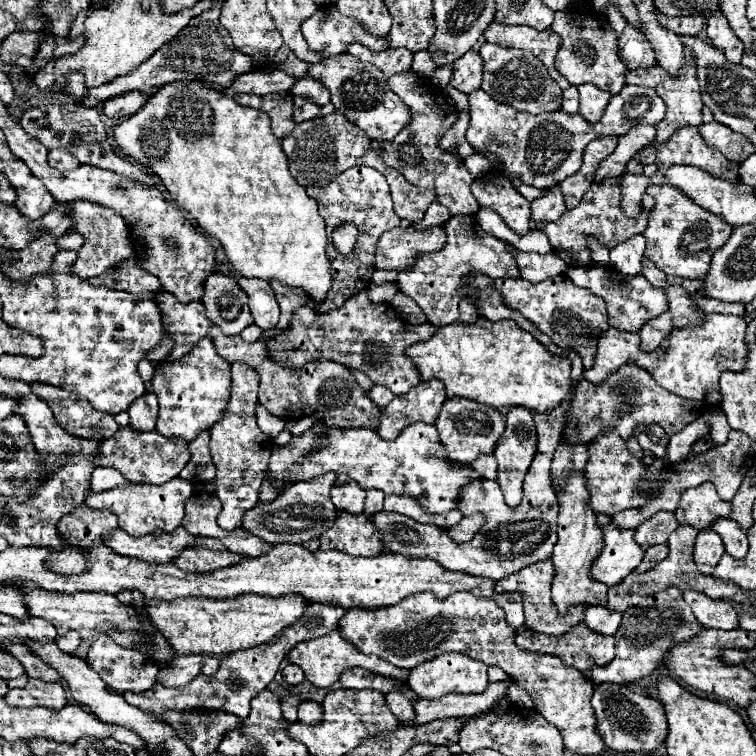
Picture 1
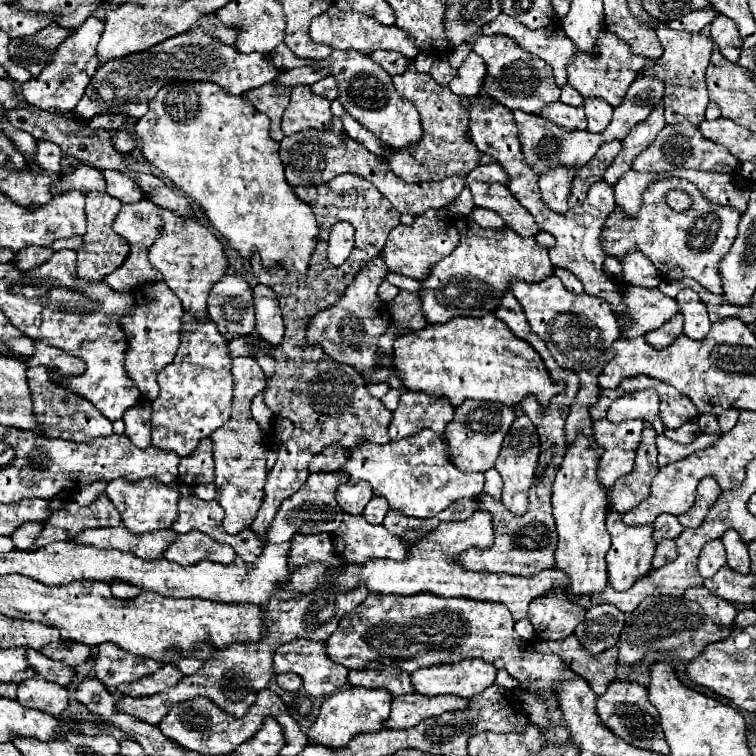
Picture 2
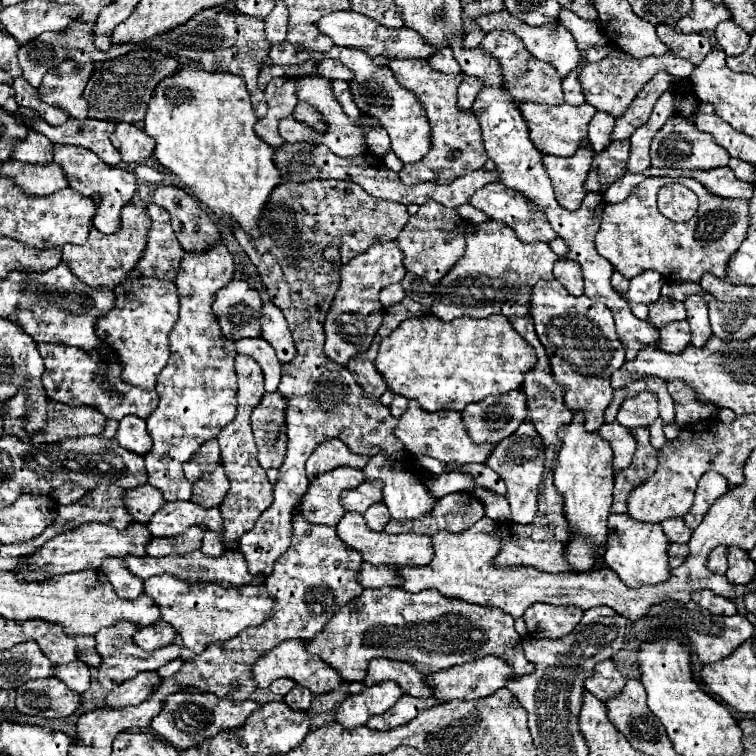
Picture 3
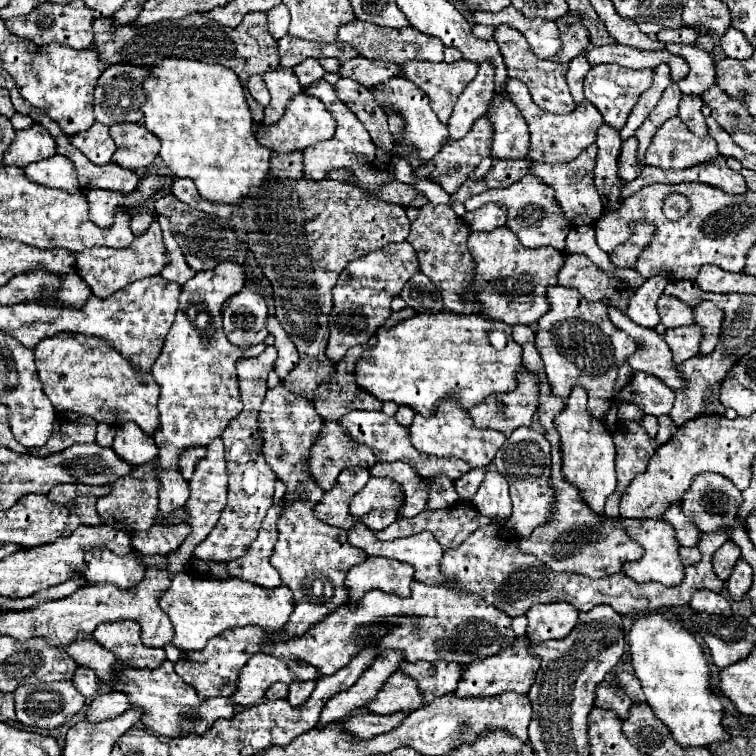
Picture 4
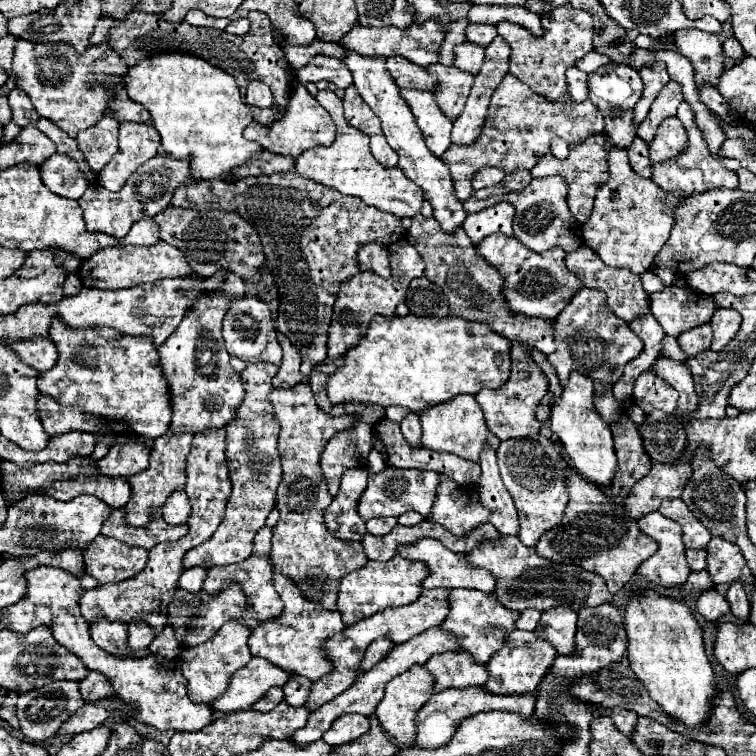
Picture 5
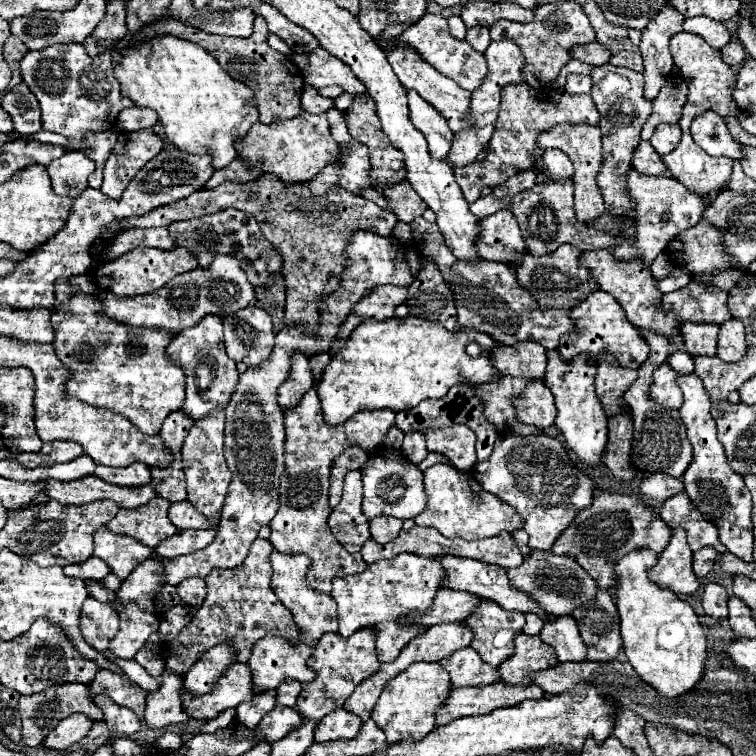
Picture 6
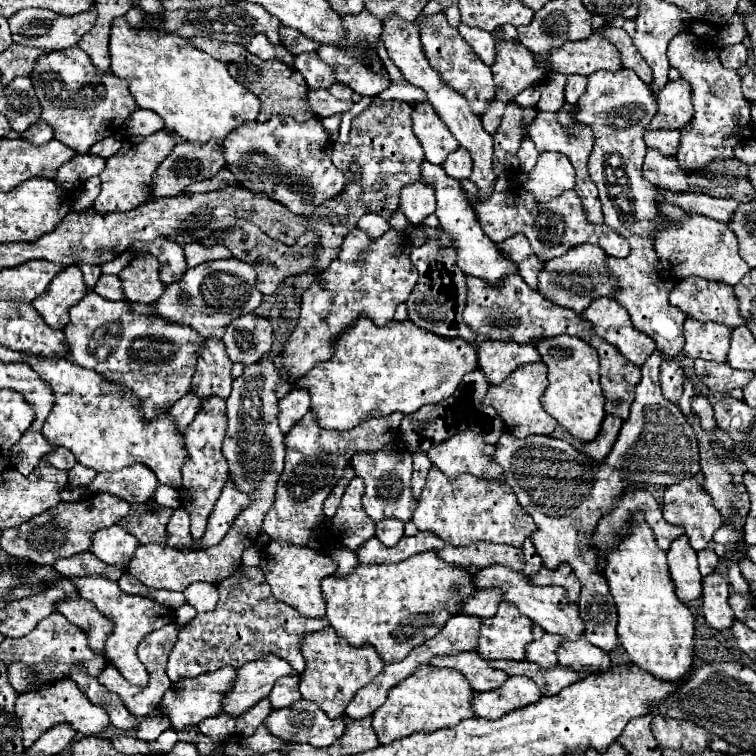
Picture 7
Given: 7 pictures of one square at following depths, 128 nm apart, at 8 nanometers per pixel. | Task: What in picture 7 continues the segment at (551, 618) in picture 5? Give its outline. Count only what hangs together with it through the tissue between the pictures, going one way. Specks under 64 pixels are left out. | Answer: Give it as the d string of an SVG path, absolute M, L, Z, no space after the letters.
M566 638L558 648L558 662L570 670L576 670L576 672L586 666L596 668L596 670L608 670L612 666L610 656L604 650L592 646L584 640L570 642Z

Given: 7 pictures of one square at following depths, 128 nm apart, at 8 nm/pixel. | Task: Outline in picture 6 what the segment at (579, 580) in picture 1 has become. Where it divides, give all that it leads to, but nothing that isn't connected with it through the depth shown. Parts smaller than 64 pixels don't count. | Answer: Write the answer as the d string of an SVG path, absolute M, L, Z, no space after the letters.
M552 350L548 356L548 368L544 382L552 390L558 416L556 416L556 428L564 434L568 448L572 448L580 460L584 460L590 466L598 466L602 462L602 454L608 442L608 420L604 414L604 408L594 392L594 376L596 376L596 364L590 362L590 356L574 356L572 360L562 360L558 350Z

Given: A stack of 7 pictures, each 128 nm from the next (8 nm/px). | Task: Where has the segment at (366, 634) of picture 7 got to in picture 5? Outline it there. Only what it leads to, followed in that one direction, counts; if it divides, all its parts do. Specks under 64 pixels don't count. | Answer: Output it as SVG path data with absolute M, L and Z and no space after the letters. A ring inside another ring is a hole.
M394 556L388 562L368 562L364 568L354 570L340 580L338 610L342 621L346 626L351 626L362 618L368 618L390 606L404 606L416 602L422 594L422 582L426 576L428 568L424 562L408 560L402 556ZM378 638L378 640L374 640L374 642L368 646L366 656L364 656L364 660L362 660L364 672L370 670L374 664L378 664L378 662L390 652L392 646L394 646L394 642L392 642L390 638Z

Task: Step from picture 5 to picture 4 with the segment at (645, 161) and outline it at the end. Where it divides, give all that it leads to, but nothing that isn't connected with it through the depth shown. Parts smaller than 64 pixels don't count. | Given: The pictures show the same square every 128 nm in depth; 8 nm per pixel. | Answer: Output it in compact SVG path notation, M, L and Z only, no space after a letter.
M636 136L628 138L622 144L622 152L620 152L620 158L618 158L618 172L620 172L622 182L630 182L636 176L640 176L642 164L638 160L638 140L636 140Z

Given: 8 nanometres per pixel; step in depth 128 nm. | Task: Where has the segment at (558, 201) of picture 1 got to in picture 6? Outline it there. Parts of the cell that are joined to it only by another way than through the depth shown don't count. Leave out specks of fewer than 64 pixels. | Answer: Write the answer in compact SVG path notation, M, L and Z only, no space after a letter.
M556 124L548 128L548 132L540 132L537 145L542 150L558 148L572 160L574 164L574 206L576 206L576 218L582 222L596 220L596 216L604 214L604 202L600 188L596 184L596 174L602 164L602 136L598 126L590 124Z

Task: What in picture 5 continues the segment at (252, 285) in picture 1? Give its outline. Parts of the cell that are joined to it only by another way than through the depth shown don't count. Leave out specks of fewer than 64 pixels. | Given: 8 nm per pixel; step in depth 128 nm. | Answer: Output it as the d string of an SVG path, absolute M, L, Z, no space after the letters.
M278 332L278 340L284 350L284 358L280 364L280 372L276 374L272 384L274 384L274 388L292 388L292 384L300 384L304 380L304 376L300 374L300 354L288 342L288 338L284 338L280 332Z

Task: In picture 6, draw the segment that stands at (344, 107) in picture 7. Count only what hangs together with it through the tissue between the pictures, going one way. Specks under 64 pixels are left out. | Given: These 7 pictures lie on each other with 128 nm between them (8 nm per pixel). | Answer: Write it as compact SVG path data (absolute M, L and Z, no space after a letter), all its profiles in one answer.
M304 86L304 94L302 94L302 110L310 112L310 114L322 114L328 112L334 106L334 100L324 98L316 92L316 88L312 86Z

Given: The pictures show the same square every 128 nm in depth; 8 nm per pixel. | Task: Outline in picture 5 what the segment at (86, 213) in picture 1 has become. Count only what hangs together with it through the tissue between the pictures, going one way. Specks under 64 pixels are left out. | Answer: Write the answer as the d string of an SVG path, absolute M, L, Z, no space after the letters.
M160 240L154 246L114 246L114 248L100 250L82 262L78 274L82 284L88 288L120 290L120 288L132 288L144 282L156 282L162 278L182 278L192 274L192 268L188 266L184 254L178 248Z

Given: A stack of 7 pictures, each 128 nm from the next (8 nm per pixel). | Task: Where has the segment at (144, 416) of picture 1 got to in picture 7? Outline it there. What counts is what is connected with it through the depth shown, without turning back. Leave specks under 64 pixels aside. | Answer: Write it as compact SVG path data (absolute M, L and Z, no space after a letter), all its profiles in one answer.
M132 464L120 472L98 472L98 476L86 486L90 492L108 492L120 496L128 504L142 504L152 500L158 488L158 480L150 468Z

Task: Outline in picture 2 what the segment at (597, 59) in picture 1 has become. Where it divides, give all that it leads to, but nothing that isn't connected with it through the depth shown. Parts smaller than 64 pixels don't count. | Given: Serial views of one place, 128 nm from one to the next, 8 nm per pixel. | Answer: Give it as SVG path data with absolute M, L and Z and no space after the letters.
M606 30L600 32L596 48L598 48L596 56L576 52L574 62L568 66L568 84L574 90L578 90L586 100L602 98L610 106L618 106L624 100L630 84L638 78L638 74L652 68L652 64L656 64L656 60L648 60L644 56L632 54L628 44L624 44L624 40L620 40L618 36L614 36L612 32L606 32Z

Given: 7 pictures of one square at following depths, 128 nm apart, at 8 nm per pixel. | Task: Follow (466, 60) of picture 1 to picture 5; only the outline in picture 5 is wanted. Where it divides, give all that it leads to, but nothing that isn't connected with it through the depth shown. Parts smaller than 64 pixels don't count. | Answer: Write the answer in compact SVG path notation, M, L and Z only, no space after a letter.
M496 36L492 40L492 44L486 46L484 64L482 64L480 74L474 78L474 84L472 84L472 90L470 90L470 96L468 96L468 102L464 106L464 112L460 114L460 118L454 120L454 128L452 128L452 142L454 144L468 146L468 144L474 144L480 138L480 132L482 132L482 126L484 126L484 120L486 120L486 114L488 114L488 104L490 104L492 92L496 90L496 86L508 74L508 60L510 60L510 46L500 36Z

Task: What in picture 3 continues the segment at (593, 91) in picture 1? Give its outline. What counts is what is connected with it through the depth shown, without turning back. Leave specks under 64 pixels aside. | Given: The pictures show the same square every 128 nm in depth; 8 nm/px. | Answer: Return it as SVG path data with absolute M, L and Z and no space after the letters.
M596 112L596 116L590 122L590 132L588 132L588 140L594 148L594 152L602 152L612 140L610 134L614 130L614 118L606 112Z

